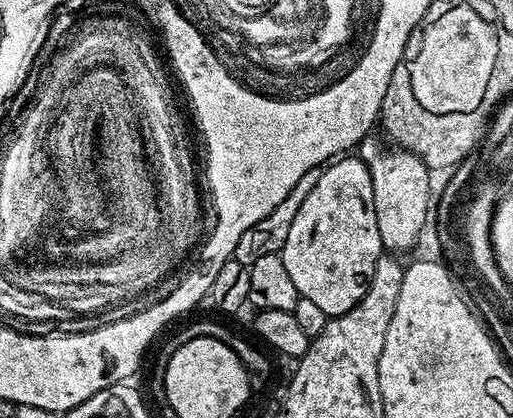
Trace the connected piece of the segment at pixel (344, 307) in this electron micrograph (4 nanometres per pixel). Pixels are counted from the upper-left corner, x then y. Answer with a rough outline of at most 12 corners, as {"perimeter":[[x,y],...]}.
{"perimeter":[[367,163],[321,170],[280,255],[330,318],[383,256]]}

